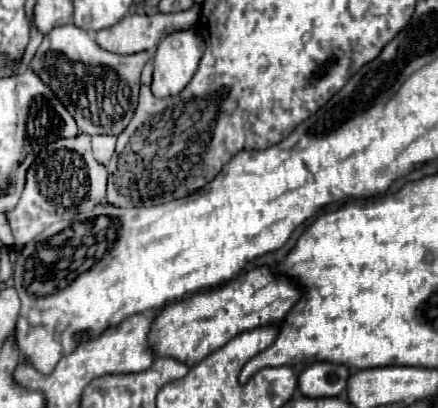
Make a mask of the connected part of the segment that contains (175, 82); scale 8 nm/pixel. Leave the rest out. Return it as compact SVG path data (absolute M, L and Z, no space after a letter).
M193 30L165 36L155 52L151 90L157 98L177 96L193 78L205 44Z

